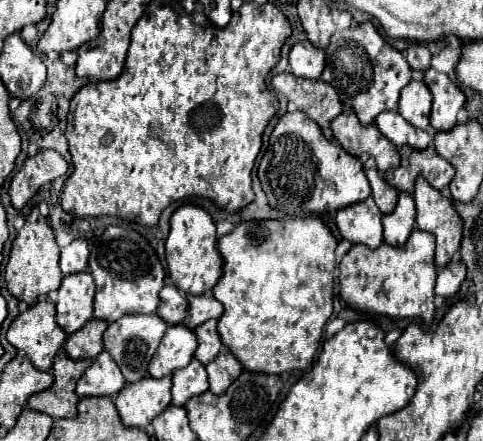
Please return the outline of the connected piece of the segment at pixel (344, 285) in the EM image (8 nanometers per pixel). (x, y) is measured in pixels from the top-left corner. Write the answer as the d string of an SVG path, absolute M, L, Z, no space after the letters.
M414 230L406 246L402 248L390 246L386 242L376 250L364 248L362 244L354 244L338 264L340 298L352 310L358 312L372 312L388 318L418 318L422 320L422 324L430 326L436 310L434 284L438 296L452 298L458 294L462 282L466 280L464 264L460 260L454 260L438 272L438 282L436 282L434 252L436 252L436 240L432 240L430 232L420 232L420 230Z

